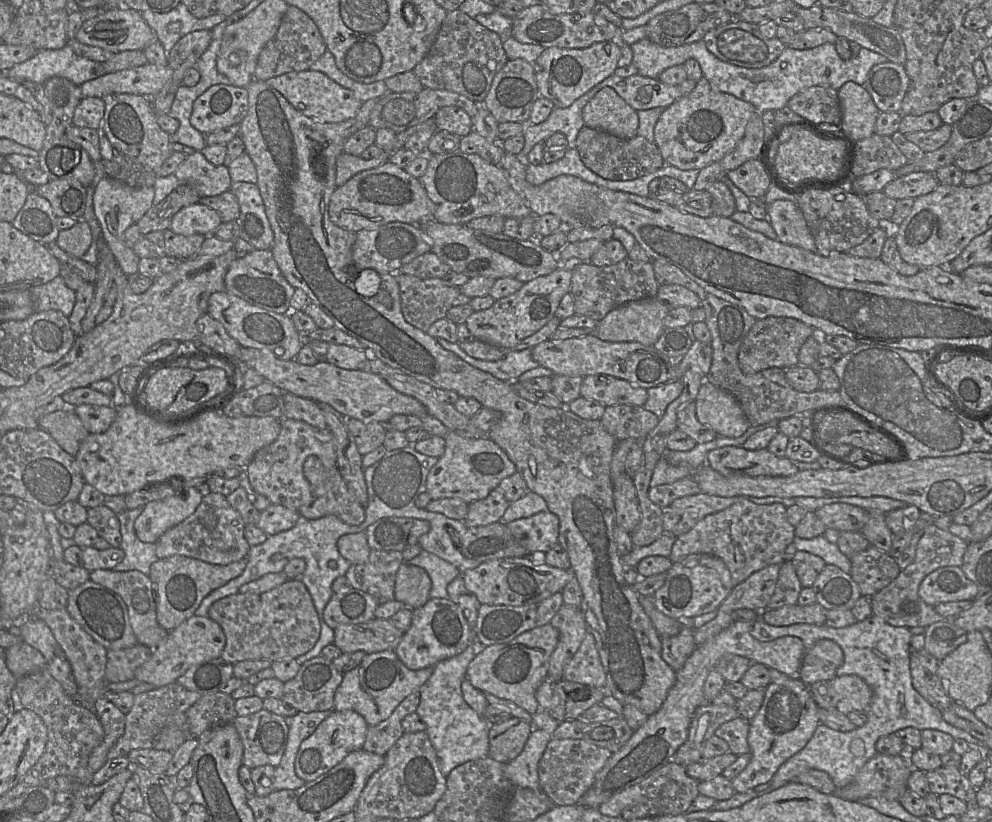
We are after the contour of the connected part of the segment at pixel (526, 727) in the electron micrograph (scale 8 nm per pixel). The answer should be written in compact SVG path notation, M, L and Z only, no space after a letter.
M513 716L490 724L488 756L503 764L511 762L523 750L531 731L532 725Z

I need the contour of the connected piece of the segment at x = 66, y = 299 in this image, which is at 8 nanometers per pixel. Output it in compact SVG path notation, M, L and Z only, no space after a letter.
M58 275L46 284L28 289L35 311L58 310L69 317L76 302L76 292Z

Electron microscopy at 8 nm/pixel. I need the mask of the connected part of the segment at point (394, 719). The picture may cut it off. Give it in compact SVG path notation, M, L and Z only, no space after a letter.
M415 691L399 704L388 719L377 725L369 726L362 749L385 756L405 733L402 726L403 719L416 712L419 703L420 691Z

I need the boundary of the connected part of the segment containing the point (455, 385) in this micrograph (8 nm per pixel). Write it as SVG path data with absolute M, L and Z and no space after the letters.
M253 80L246 89L248 110L239 124L238 136L256 168L257 186L274 233L270 251L281 273L291 286L302 289L313 303L332 318L334 327L364 344L371 356L433 388L453 390L459 396L475 398L482 407L501 413L500 421L491 427L487 436L502 448L515 464L516 471L524 478L528 489L543 497L548 511L559 518L558 543L568 553L571 570L583 592L579 609L586 621L588 632L596 641L606 673L606 695L612 695L622 704L633 705L648 716L654 714L661 708L674 685L676 672L663 660L661 637L643 610L640 596L623 576L624 566L614 538L614 527L617 524L611 479L612 456L619 441L606 431L600 420L583 419L566 406L552 408L520 397L511 382L505 382L471 366L453 352L444 349L436 338L409 324L401 311L397 273L380 274L380 289L391 295L391 307L386 307L378 300L378 293L366 297L357 291L357 268L352 258L356 233L340 228L330 220L329 202L337 188L337 157L343 152L346 140L368 125L370 114L378 99L363 102L358 113L346 121L328 123L313 120L302 114L265 81Z

